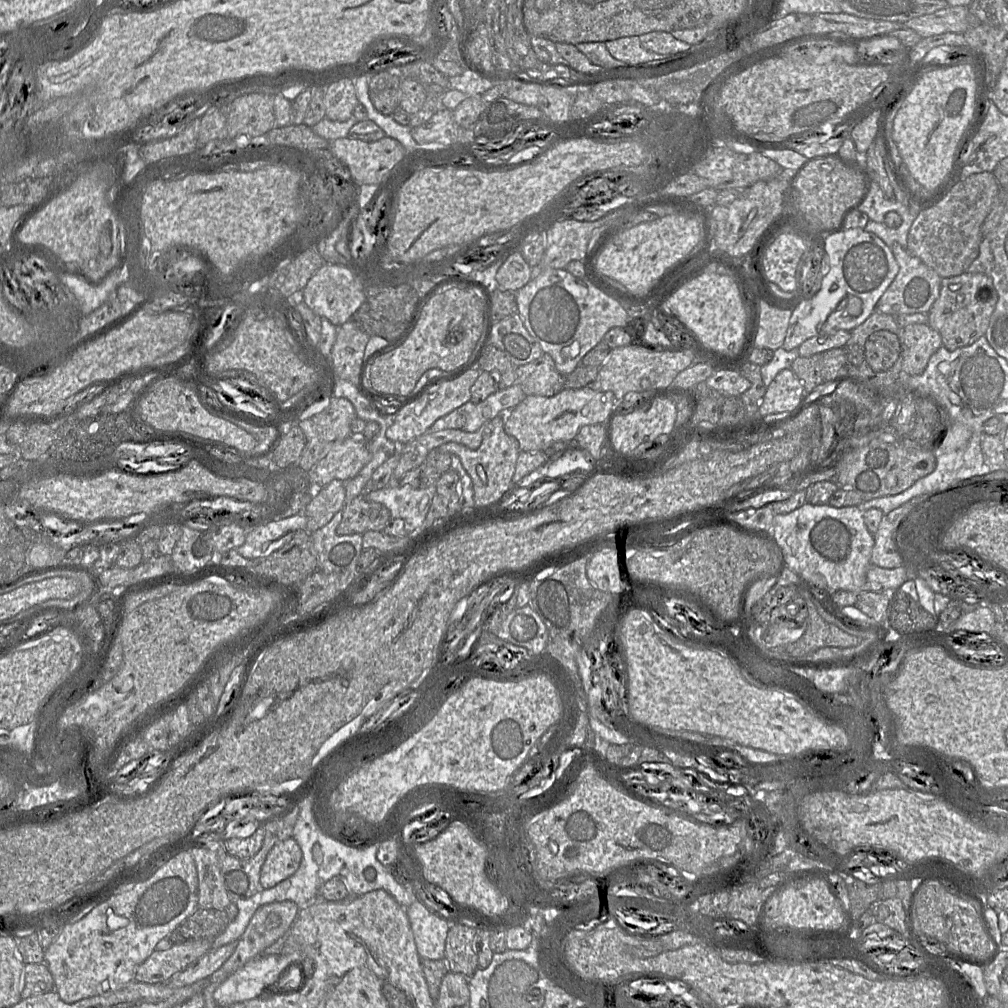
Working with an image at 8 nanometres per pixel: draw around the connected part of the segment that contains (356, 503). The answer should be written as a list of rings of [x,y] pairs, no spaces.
[[[365,495],[346,502],[342,512],[342,520],[336,529],[338,535],[383,531],[391,518],[384,505],[368,500]]]

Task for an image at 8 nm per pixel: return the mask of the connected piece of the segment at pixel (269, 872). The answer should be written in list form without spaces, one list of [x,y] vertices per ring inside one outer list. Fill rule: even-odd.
[[[293,838],[277,843],[268,853],[260,872],[260,884],[270,889],[292,876],[299,868],[302,851]]]

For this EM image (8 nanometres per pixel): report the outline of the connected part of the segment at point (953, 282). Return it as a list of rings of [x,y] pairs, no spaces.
[[[964,272],[942,278],[940,294],[928,311],[928,324],[939,332],[942,346],[950,351],[971,345],[985,335],[998,295],[992,278],[983,273]]]

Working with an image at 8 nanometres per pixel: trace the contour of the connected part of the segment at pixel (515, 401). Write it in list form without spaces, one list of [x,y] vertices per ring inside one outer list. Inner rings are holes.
[[[517,383],[506,389],[498,389],[484,401],[479,403],[468,401],[439,418],[427,432],[437,432],[444,429],[475,432],[499,414],[505,414],[506,418],[506,414],[523,401],[525,396]]]

